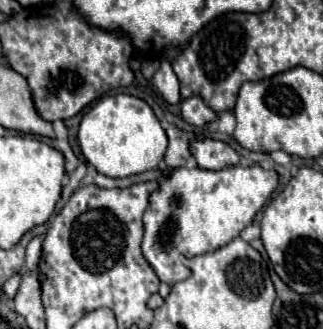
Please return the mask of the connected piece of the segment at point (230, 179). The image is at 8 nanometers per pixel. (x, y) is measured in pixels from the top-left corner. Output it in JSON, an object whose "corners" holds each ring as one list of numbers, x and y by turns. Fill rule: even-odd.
{"corners":[[235,165,235,167,225,167,221,171,207,171,199,167,173,169,165,179,159,179,159,189,149,195,149,207,143,213,145,235,141,241,141,251,145,261,153,267,153,271,163,283,171,285,171,283,183,281,183,279,175,279,175,272,191,274,191,271,182,260,181,265,175,267,175,249,183,257,195,257,195,255,215,251,227,245,253,221,255,213,269,201,275,189,277,189,277,173,273,169,265,171,261,165,253,165,253,167]]}

